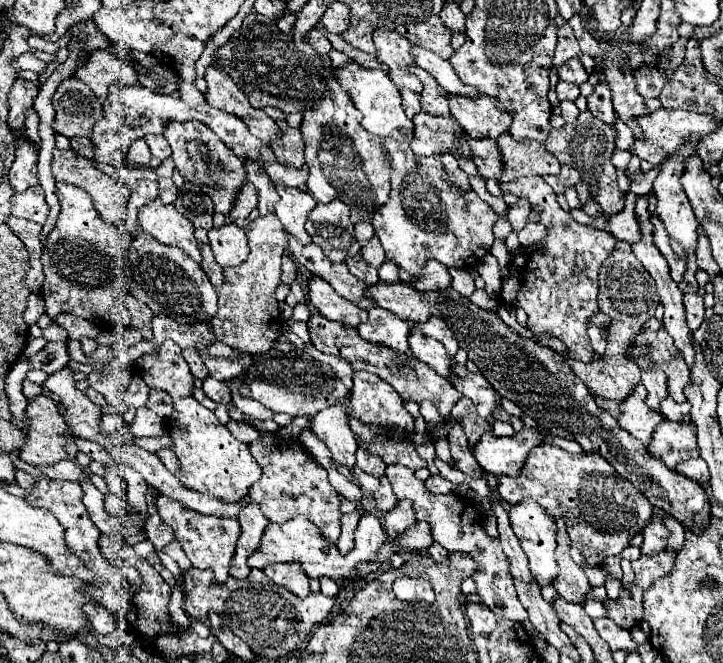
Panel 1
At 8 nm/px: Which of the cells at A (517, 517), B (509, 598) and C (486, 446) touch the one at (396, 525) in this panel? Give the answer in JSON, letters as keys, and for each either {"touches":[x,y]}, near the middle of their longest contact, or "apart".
{"A":"apart","B":{"touches":[413,506]},"C":"apart"}

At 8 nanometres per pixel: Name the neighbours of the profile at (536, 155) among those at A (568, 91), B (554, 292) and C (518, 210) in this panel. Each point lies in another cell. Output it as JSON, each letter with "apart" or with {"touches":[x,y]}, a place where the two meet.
{"A":"apart","B":{"touches":[521,177]},"C":"apart"}

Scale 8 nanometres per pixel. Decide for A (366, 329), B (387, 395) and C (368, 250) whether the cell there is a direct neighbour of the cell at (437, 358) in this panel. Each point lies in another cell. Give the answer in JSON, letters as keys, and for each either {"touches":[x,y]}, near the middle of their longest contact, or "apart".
{"A":{"touches":[408,339]},"B":"apart","C":"apart"}

